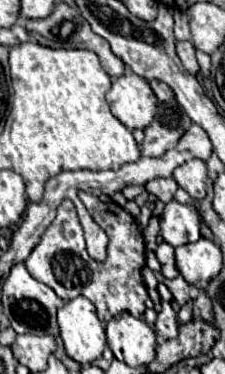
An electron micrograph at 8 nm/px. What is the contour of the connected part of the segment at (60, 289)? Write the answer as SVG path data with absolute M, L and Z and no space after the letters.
M82 190L78 192L78 198L84 202L88 212L96 220L96 224L104 228L104 232L110 238L106 262L96 262L88 256L84 244L84 232L76 216L76 208L70 200L64 200L58 206L52 224L44 230L40 242L24 260L28 272L36 280L52 286L52 290L56 290L56 294L60 294L60 298L64 300L72 300L76 296L86 296L88 300L92 300L92 304L98 310L98 318L102 322L108 322L112 316L120 312L130 312L132 316L142 318L146 310L148 288L142 278L142 268L146 264L146 244L138 222L116 202L108 202L108 204L100 202L94 194L86 194Z

